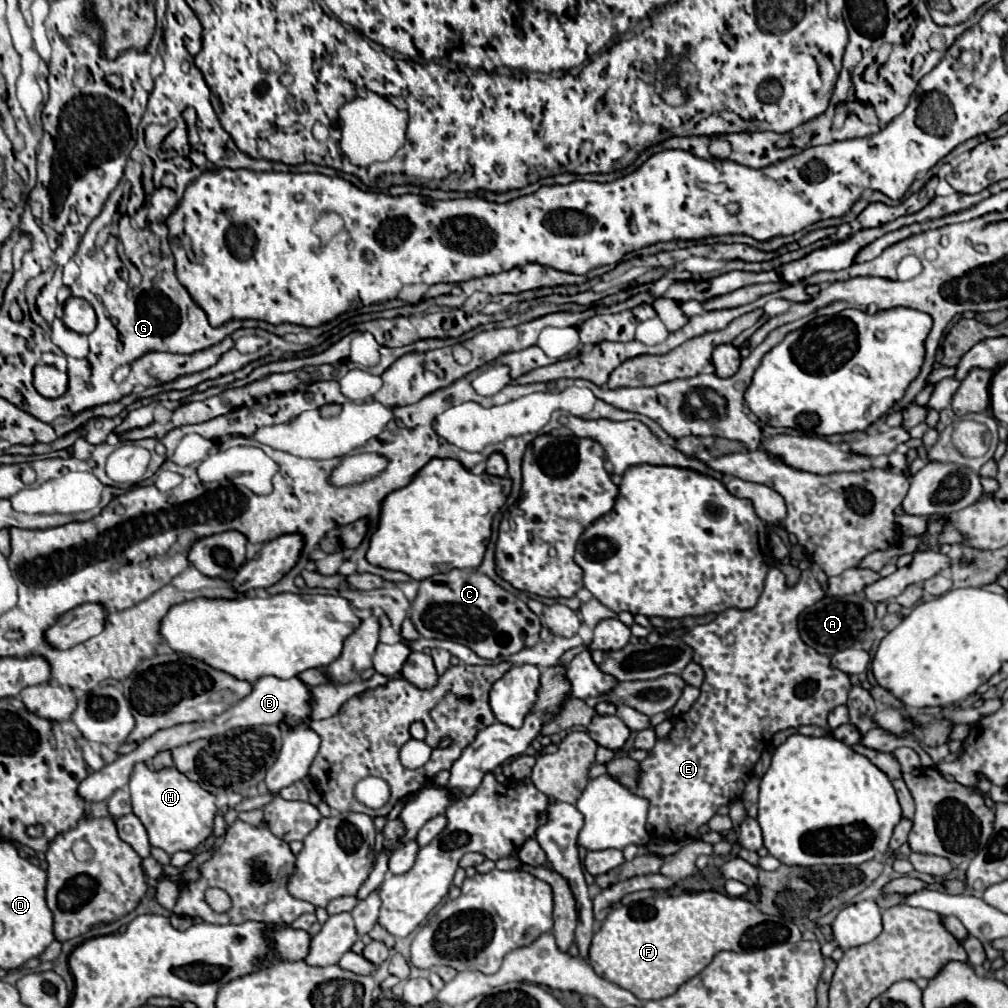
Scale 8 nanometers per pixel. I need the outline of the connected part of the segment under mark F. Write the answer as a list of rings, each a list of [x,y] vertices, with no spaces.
[[[688,892],[679,896],[659,896],[643,902],[635,902],[629,906],[619,906],[609,912],[601,928],[595,932],[591,948],[589,948],[589,964],[591,968],[605,980],[633,992],[639,1000],[661,1000],[677,992],[677,988],[689,978],[697,976],[717,952],[733,950],[757,950],[771,944],[777,944],[777,924],[779,924],[779,942],[787,942],[791,932],[781,922],[779,916],[761,914],[755,904],[743,898],[723,896],[719,892]]]

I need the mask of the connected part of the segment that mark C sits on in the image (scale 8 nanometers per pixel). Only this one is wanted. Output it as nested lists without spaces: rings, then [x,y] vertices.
[[[451,570],[425,578],[413,602],[411,620],[421,636],[459,642],[487,660],[509,658],[541,640],[541,620],[529,610],[527,602],[475,570]]]

